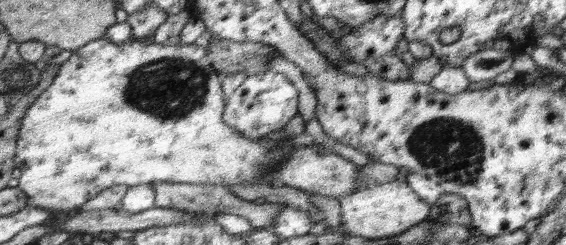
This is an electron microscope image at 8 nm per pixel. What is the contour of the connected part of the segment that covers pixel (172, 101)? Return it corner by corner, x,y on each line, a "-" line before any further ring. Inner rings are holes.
100,39
90,43
87,47
74,50
73,55
61,67
60,75
56,83
49,87
28,110
19,147
16,156
16,167
24,176
20,179
19,186
30,196
29,205
32,207
43,207
53,211
55,215
63,216
62,213
78,210
86,205
91,199
98,197
103,191
120,184
135,186
138,184
152,184
154,182
173,182
173,183
200,183
224,185
226,187
238,187
239,185
269,184
269,181
260,177
260,170
270,164
272,168
276,166
276,161
287,153
284,142
277,144
266,144
262,141
252,139
239,132
236,128
229,126
223,119
224,105
226,101
223,95
222,76
215,71
212,59
206,53
204,47
192,45
166,46
163,44
152,43
146,45
144,42
130,39
124,43
114,43
110,39

